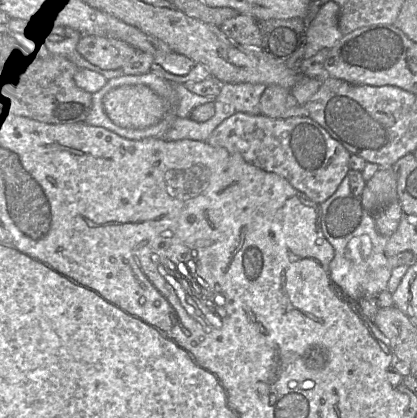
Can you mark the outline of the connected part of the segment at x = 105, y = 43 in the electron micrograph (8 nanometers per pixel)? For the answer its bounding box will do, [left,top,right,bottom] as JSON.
[76,36,142,70]

